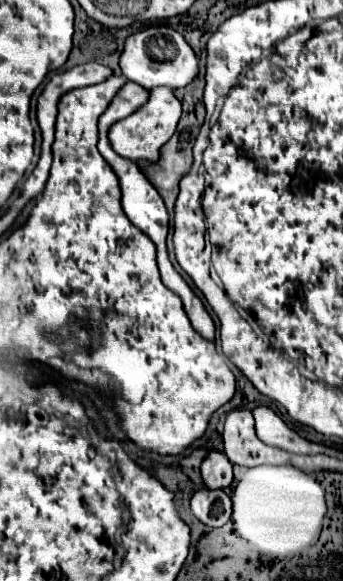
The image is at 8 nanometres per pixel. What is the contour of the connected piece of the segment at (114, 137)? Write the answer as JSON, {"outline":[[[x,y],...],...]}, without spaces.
{"outline":[[[154,88],[150,90],[148,102],[142,104],[134,114],[118,120],[110,130],[108,130],[108,140],[110,146],[116,154],[128,158],[128,160],[148,160],[156,162],[160,148],[170,140],[170,136],[176,130],[176,124],[182,114],[182,104],[174,96],[170,88]]]}

